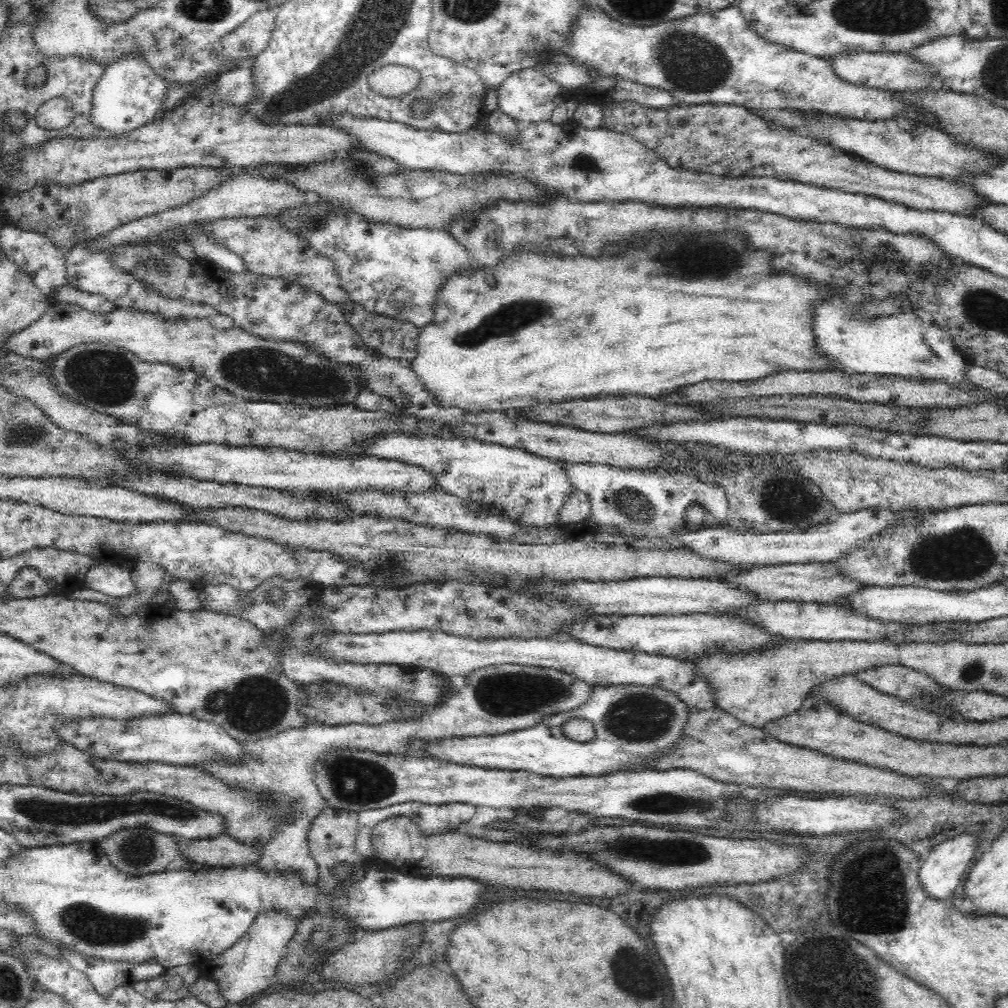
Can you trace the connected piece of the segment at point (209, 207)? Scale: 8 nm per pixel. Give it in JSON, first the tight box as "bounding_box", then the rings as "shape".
{"bounding_box":[92,172,308,251],"shape":[[[246,172],[246,174],[238,174],[232,180],[224,182],[222,186],[214,188],[212,192],[188,202],[186,206],[174,208],[174,210],[166,210],[154,216],[146,216],[146,218],[138,218],[128,224],[118,226],[114,230],[107,232],[98,239],[92,240],[92,247],[99,251],[108,245],[122,245],[126,242],[140,243],[146,237],[164,230],[166,227],[175,227],[176,225],[190,225],[197,221],[215,221],[219,218],[242,218],[242,217],[266,217],[278,219],[278,216],[284,214],[284,210],[294,210],[294,208],[302,208],[306,206],[308,199],[304,191],[296,188],[288,181],[270,180],[265,176],[254,178]]]}

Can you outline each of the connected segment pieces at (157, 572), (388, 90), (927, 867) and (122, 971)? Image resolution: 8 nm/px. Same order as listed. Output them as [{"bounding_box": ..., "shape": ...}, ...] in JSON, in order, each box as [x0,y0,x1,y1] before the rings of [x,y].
[{"bounding_box":[116,561,169,615],"shape":[[[140,561],[131,564],[131,576],[134,579],[134,585],[138,587],[138,594],[134,594],[132,598],[117,600],[116,609],[122,615],[129,615],[137,606],[148,603],[153,592],[164,585],[164,580],[169,574],[156,562]]]},{"bounding_box":[368,64,420,97],"shape":[[[392,64],[372,72],[368,81],[370,88],[376,93],[386,97],[399,97],[416,88],[420,77],[420,73],[414,68]]]},{"bounding_box":[918,836,978,900],"shape":[[[958,836],[936,846],[928,856],[923,856],[918,872],[918,880],[926,896],[936,900],[953,897],[956,886],[966,870],[970,859],[974,858],[978,837]]]},{"bounding_box":[48,939,164,1000],"shape":[[[52,939],[48,942],[62,957],[64,957],[72,967],[76,967],[76,970],[82,971],[88,978],[90,985],[92,985],[92,989],[94,989],[103,1000],[106,998],[110,998],[112,996],[112,992],[118,988],[118,986],[129,987],[133,985],[135,982],[140,980],[150,980],[150,978],[156,978],[163,974],[164,966],[160,965],[158,961],[154,958],[148,957],[143,961],[134,963],[134,961],[126,961],[124,959],[106,959],[104,957],[92,957],[92,955],[84,955],[80,953],[80,951],[76,951],[76,949],[72,949],[72,947],[64,946],[64,943],[60,943],[60,941],[56,939]]]}]

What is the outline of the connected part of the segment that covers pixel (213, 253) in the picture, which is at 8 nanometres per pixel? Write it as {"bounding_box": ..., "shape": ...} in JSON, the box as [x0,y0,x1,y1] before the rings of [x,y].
{"bounding_box":[190,232,250,274],"shape":[[[194,232],[194,234],[190,234],[190,237],[192,237],[190,244],[194,247],[194,250],[199,250],[201,256],[210,260],[210,262],[234,274],[250,273],[246,270],[244,259],[230,252],[221,244],[216,244],[211,239],[208,239],[208,236],[205,236],[205,234]]]}

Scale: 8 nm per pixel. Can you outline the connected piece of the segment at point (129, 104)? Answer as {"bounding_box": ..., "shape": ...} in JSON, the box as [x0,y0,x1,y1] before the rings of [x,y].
{"bounding_box":[89,52,165,137],"shape":[[[130,52],[116,64],[105,66],[93,86],[89,123],[108,137],[119,137],[148,123],[163,101],[165,82],[135,52]]]}

